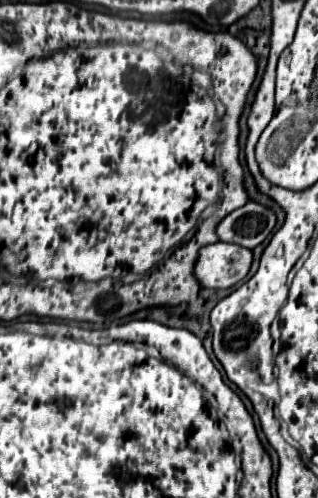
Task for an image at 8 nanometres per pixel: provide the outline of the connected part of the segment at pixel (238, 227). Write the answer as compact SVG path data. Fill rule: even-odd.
M248 201L244 207L226 215L218 225L216 233L226 243L254 249L274 231L276 221L276 213L270 207Z

